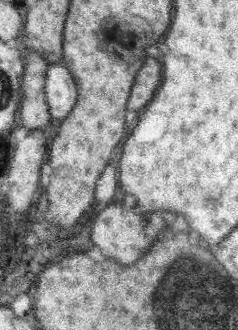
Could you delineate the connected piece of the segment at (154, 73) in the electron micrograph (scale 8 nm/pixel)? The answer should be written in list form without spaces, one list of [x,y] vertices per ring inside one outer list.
[[[148,57],[146,63],[142,65],[142,69],[136,75],[136,83],[132,87],[130,99],[128,99],[128,109],[130,111],[138,111],[142,109],[154,95],[154,91],[160,85],[160,71],[162,67],[158,65],[158,61],[154,57]]]

